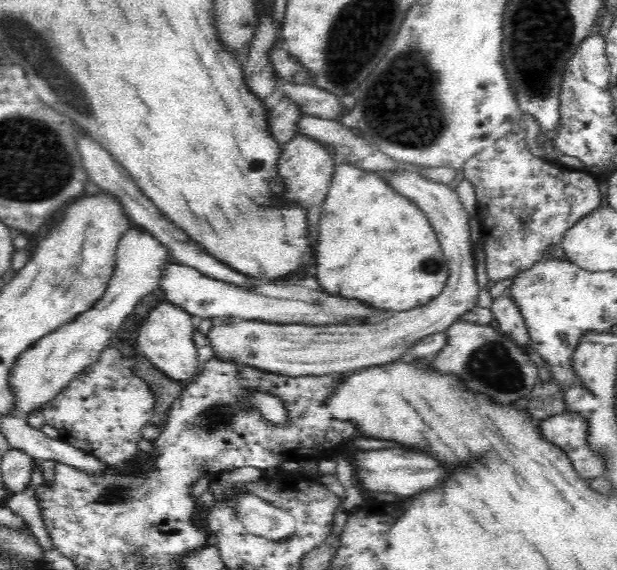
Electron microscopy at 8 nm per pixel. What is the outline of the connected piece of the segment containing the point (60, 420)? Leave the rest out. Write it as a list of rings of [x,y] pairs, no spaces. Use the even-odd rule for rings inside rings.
[[[109,345],[99,359],[87,366],[59,395],[55,395],[55,399],[51,399],[42,412],[45,423],[58,429],[65,442],[94,455],[107,467],[114,468],[133,459],[139,451],[137,443],[142,439],[141,431],[149,425],[154,407],[155,398],[148,385],[134,374],[131,363],[115,347]]]

